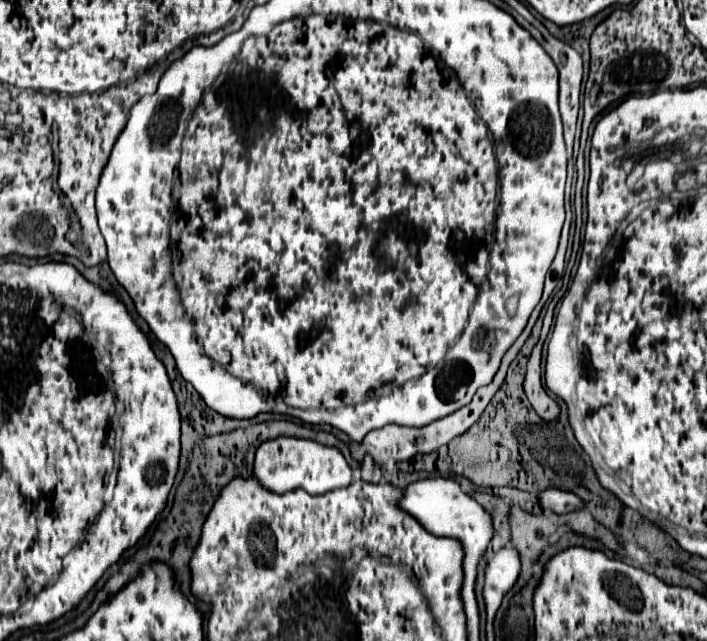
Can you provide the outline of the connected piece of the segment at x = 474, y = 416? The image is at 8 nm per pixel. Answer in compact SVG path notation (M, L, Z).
M503 361L503 365L499 367L497 375L493 377L493 381L491 381L489 385L477 389L477 393L473 395L473 401L471 401L469 405L465 405L465 407L457 409L455 413L451 413L451 415L447 415L447 417L443 417L443 419L437 419L437 421L433 421L433 423L429 423L429 425L425 425L425 427L419 427L419 429L401 427L401 425L385 425L383 429L371 431L371 433L365 435L365 439L363 439L361 443L355 443L355 441L347 443L347 445L349 445L349 451L351 451L351 457L353 457L357 463L363 463L365 455L369 455L379 467L383 467L383 465L387 465L389 461L395 461L395 463L407 461L407 459L411 459L411 457L415 457L415 455L419 455L419 453L431 453L431 451L435 451L437 447L447 445L453 437L465 433L465 431L479 419L479 415L485 411L485 407L489 405L489 401L493 399L493 395L499 391L499 387L501 387L501 383L503 383L503 379L505 379L505 373L507 373L507 365L509 365L509 363Z

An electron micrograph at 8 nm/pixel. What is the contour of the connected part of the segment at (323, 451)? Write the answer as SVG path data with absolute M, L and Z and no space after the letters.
M277 437L265 441L257 449L251 477L259 481L267 491L277 495L295 489L305 489L309 495L323 495L337 487L347 487L353 479L351 467L335 447L325 447L315 441L297 439L297 437Z

